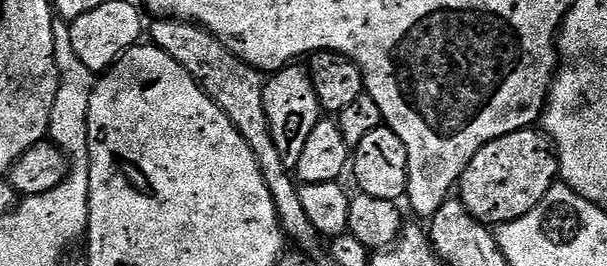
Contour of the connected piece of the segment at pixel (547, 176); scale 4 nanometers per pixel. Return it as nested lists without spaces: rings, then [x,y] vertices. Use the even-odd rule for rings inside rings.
[[[536,127],[519,129],[486,143],[480,148],[478,155],[470,159],[458,182],[458,199],[466,207],[466,211],[474,215],[474,219],[489,227],[499,227],[534,211],[534,207],[542,203],[546,191],[550,191],[550,187],[557,184],[559,171],[560,164],[556,161],[556,151],[548,140],[548,134]]]

